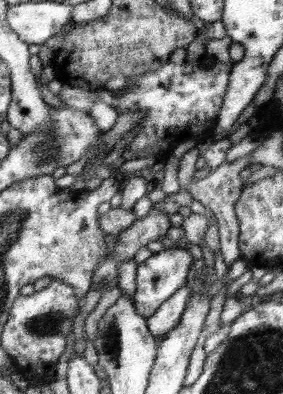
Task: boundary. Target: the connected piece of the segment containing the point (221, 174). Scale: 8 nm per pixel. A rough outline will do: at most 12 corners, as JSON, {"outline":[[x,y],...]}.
{"outline":[[196,147],[178,163],[180,190],[216,215],[220,251],[230,268],[241,259],[235,205],[240,167],[221,163],[192,181]]}

